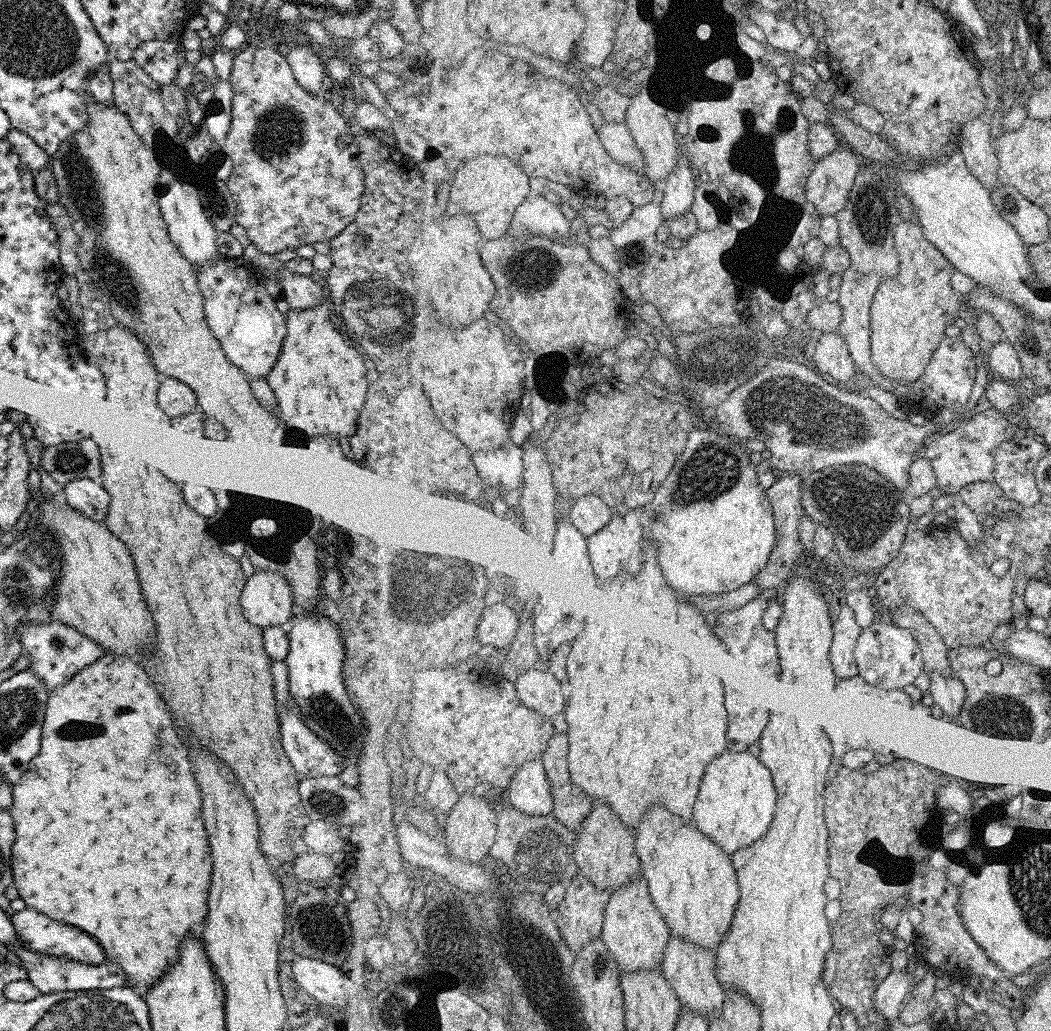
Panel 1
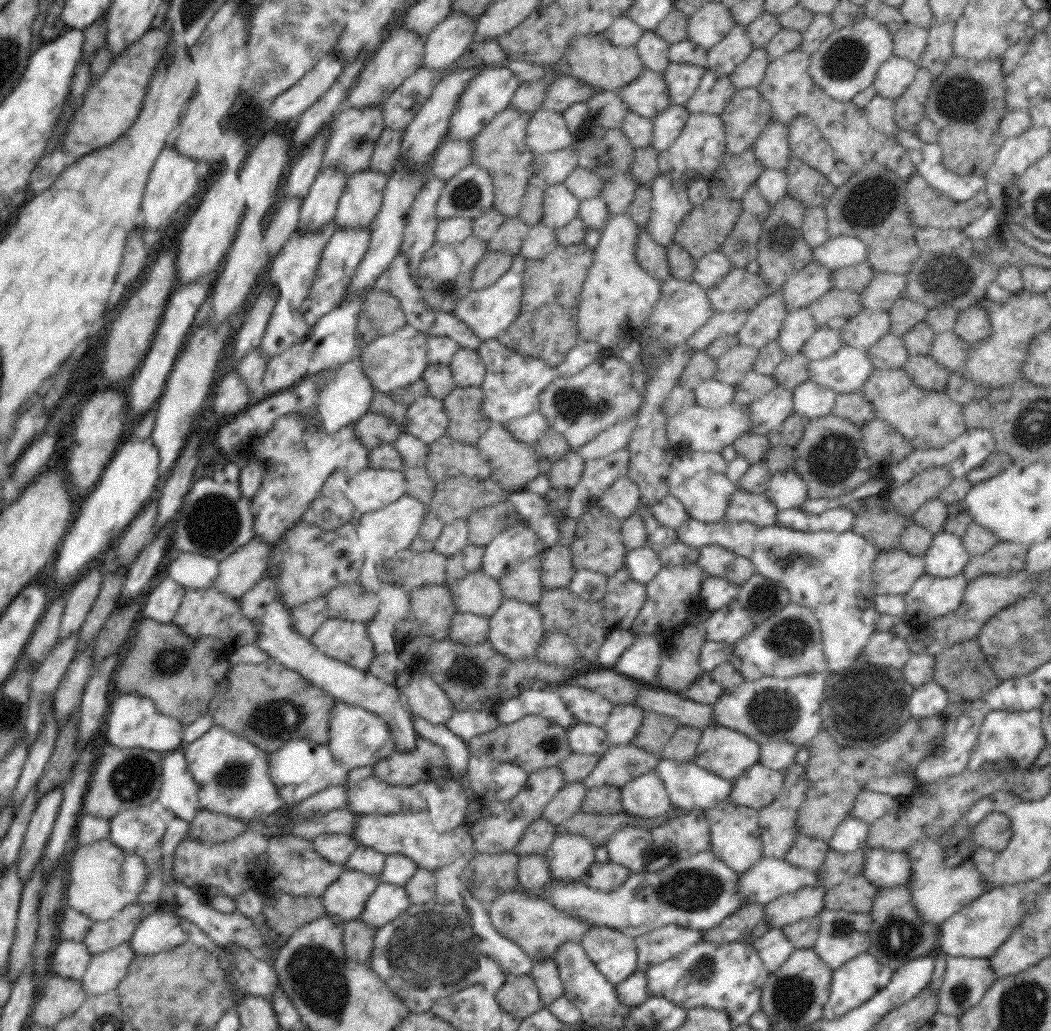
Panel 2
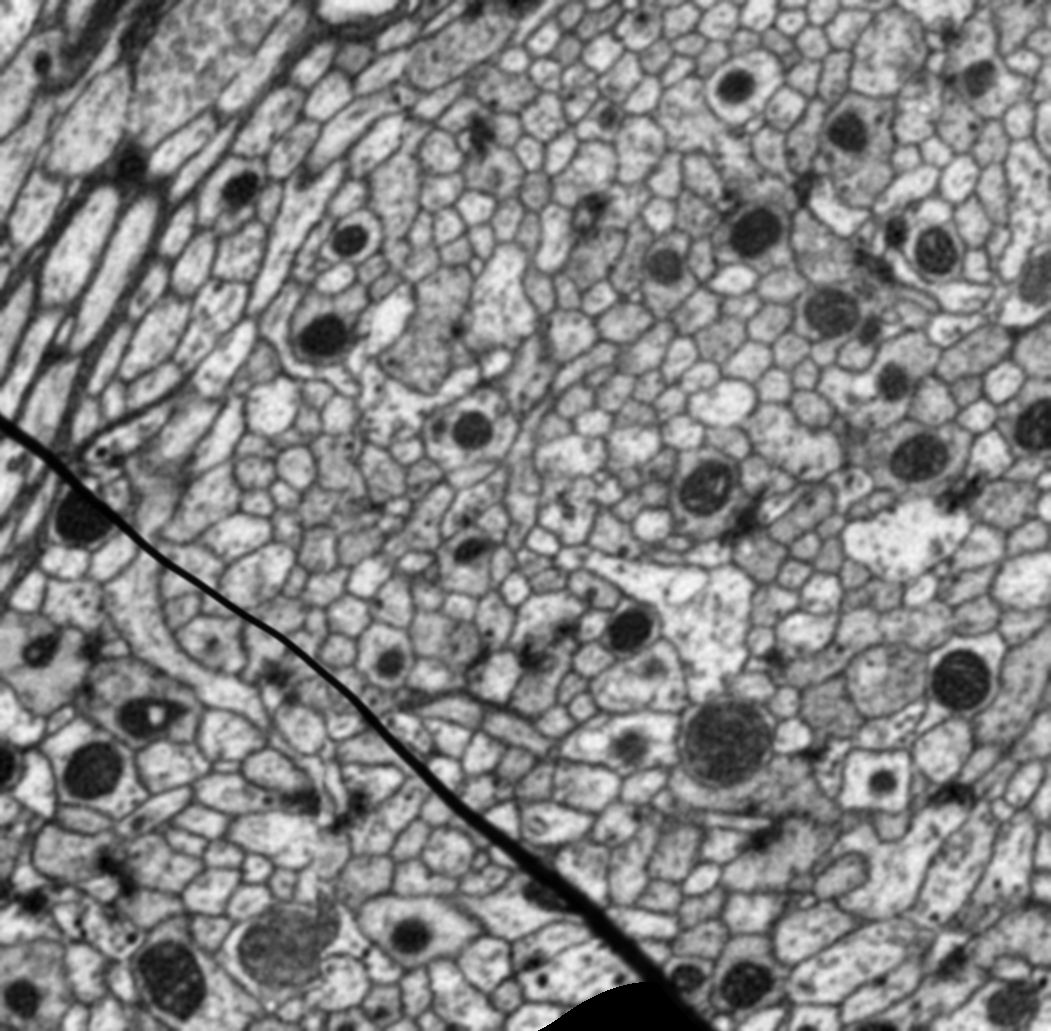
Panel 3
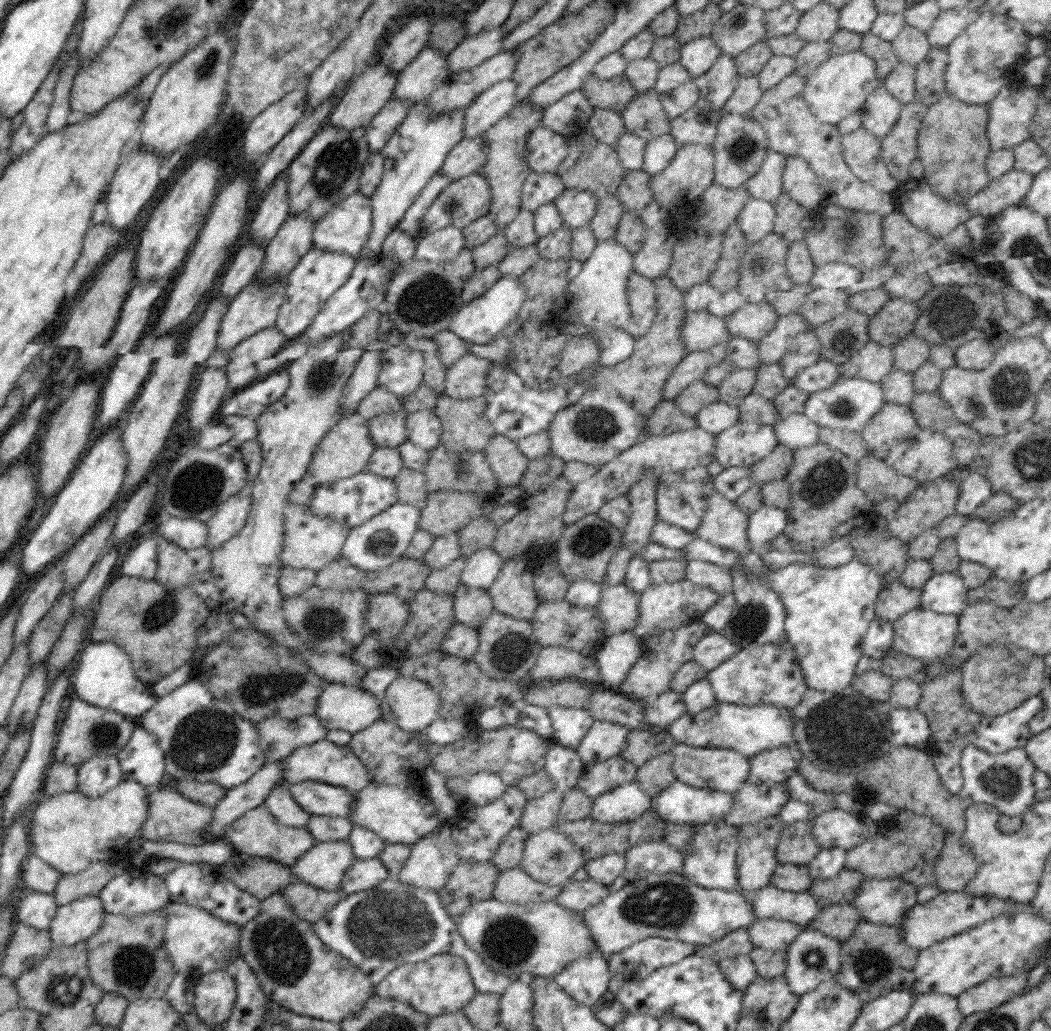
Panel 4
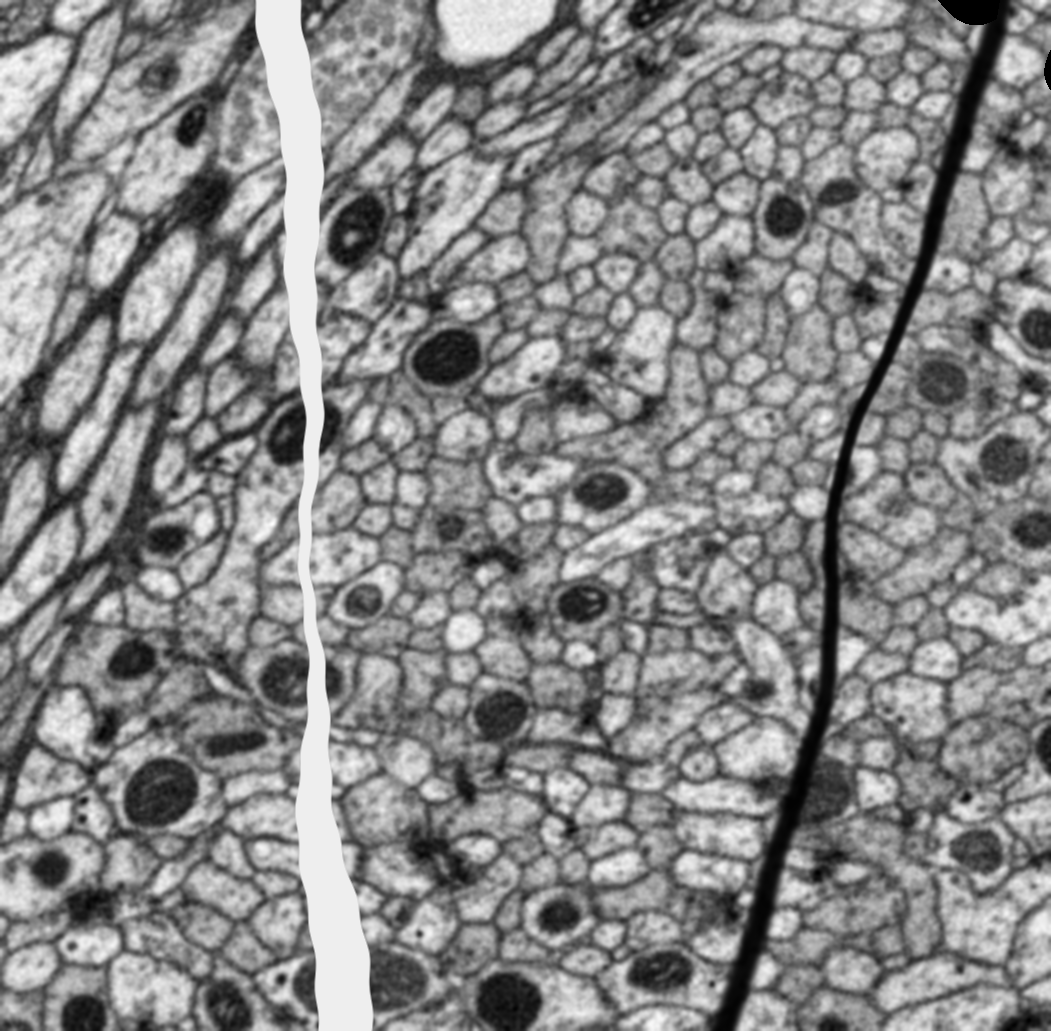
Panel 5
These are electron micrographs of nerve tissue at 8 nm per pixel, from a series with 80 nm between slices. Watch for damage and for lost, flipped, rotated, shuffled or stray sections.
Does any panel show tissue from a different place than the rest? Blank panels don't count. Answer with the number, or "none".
1

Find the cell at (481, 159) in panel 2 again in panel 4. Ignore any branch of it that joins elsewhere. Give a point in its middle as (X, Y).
(505, 169)

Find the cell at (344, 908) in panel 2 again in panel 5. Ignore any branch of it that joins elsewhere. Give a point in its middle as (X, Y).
(278, 923)

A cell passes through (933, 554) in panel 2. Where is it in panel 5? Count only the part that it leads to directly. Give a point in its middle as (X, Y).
(937, 659)

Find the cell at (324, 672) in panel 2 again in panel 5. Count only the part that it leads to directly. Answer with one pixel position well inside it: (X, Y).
(213, 621)

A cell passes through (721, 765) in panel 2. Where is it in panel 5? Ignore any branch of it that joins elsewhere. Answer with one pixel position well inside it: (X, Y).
(741, 838)

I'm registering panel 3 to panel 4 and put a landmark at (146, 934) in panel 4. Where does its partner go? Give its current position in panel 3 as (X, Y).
(38, 964)

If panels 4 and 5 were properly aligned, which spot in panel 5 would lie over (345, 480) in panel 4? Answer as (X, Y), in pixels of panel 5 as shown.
(327, 537)

